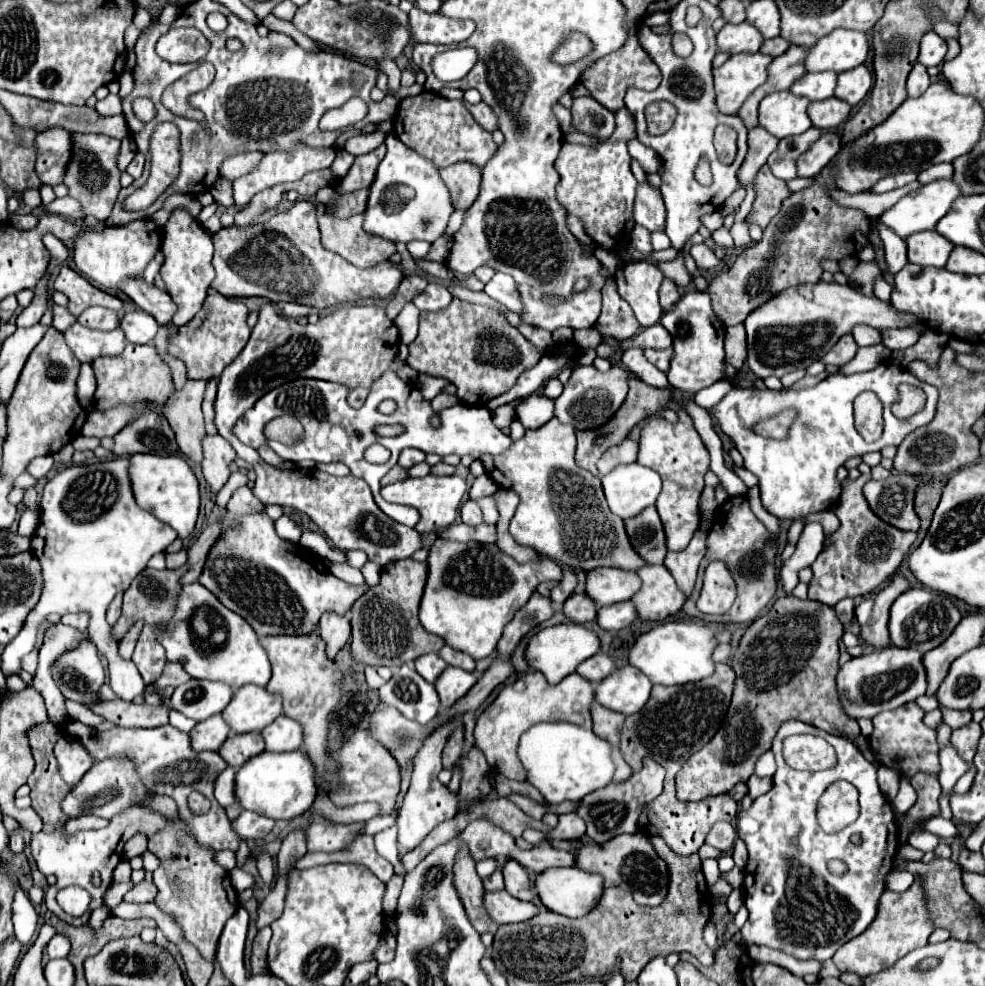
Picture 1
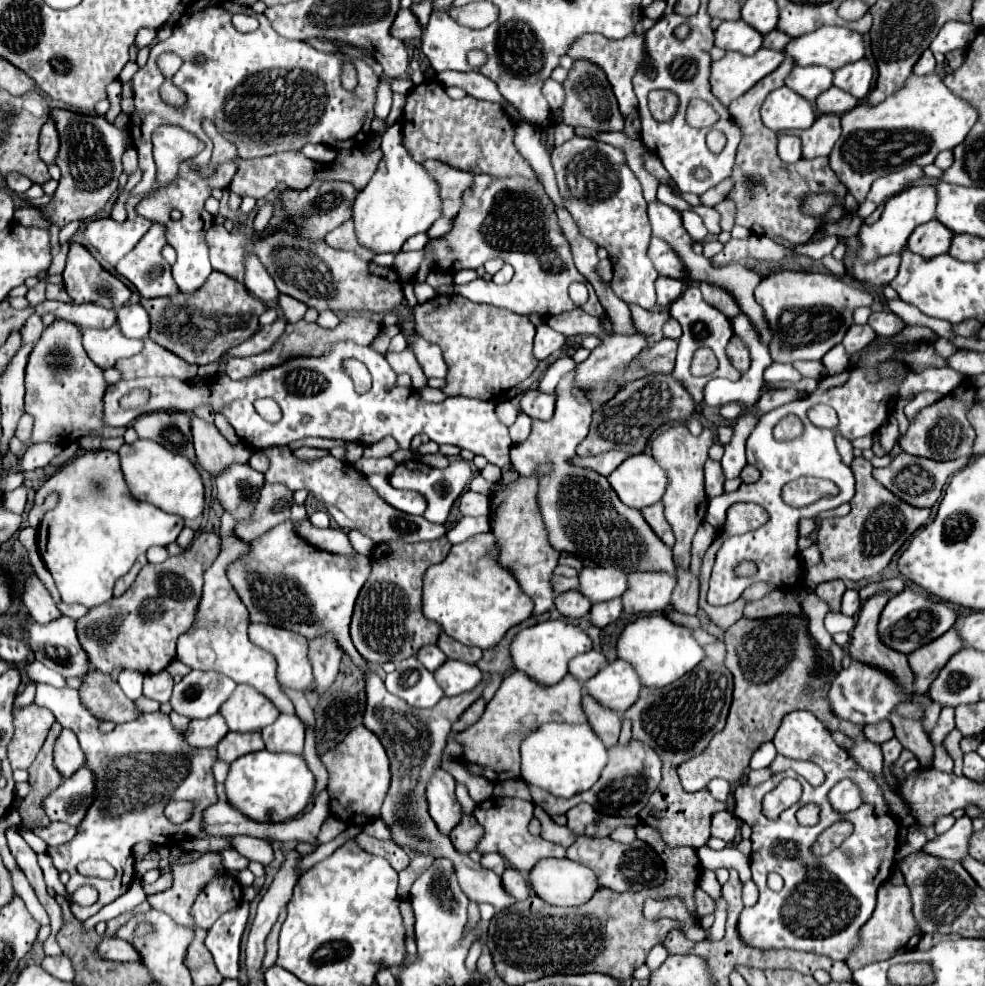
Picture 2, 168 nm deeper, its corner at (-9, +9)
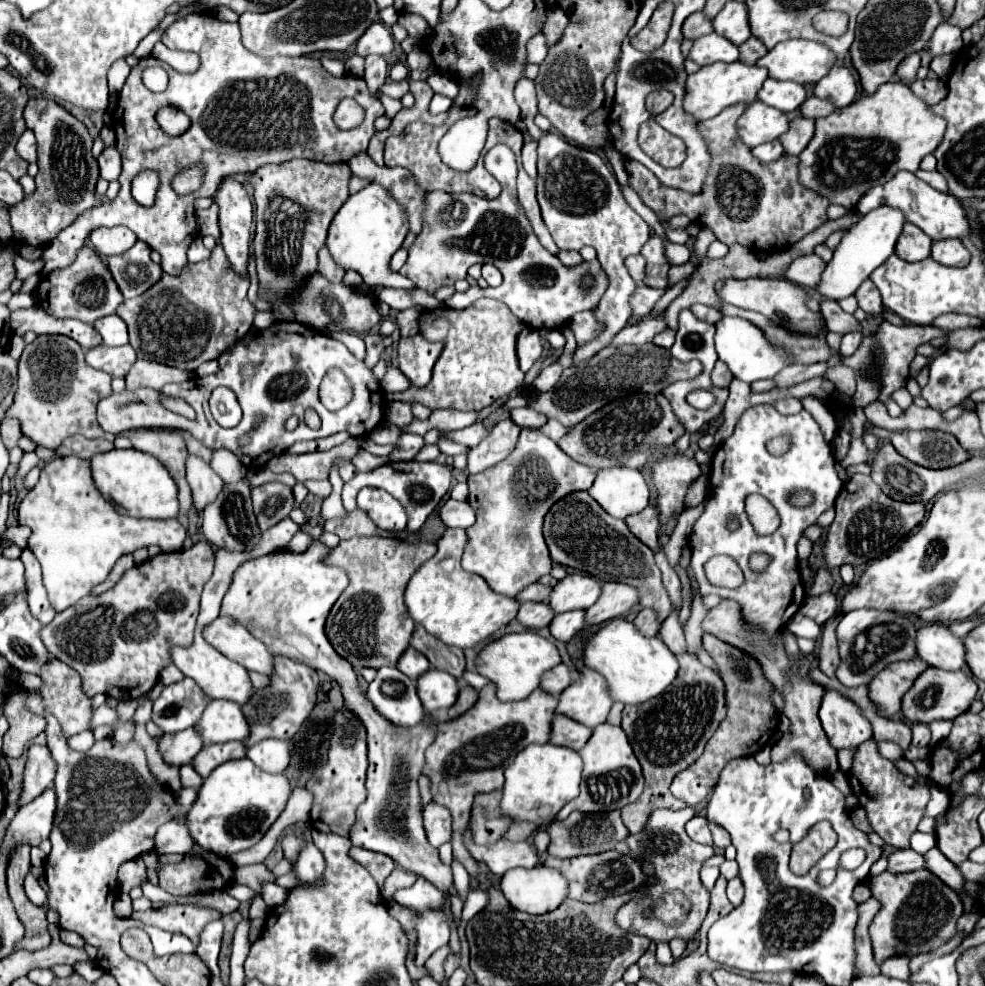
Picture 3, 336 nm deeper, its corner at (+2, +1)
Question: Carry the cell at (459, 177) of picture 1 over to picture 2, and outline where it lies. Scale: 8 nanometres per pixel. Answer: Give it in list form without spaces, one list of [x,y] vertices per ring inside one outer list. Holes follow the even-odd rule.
[[[426,160],[424,166],[426,166],[426,170],[430,170],[430,174],[434,174],[436,182],[440,184],[444,216],[454,218],[458,214],[458,210],[462,208],[462,194],[464,194],[464,190],[468,190],[472,186],[476,174],[470,170],[454,168],[440,160]]]

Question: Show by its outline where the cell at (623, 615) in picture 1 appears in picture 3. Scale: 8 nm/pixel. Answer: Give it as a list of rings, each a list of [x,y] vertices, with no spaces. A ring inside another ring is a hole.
[[[583,610],[555,614],[549,622],[549,632],[559,642],[569,642],[583,628]]]

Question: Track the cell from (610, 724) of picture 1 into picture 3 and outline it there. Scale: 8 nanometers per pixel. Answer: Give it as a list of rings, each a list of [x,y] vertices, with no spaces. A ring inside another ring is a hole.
[[[563,714],[553,716],[551,738],[549,738],[551,744],[581,750],[581,746],[587,742],[589,736],[591,736],[591,728],[581,726],[579,722],[575,722],[575,720],[571,720],[571,718],[563,716]]]

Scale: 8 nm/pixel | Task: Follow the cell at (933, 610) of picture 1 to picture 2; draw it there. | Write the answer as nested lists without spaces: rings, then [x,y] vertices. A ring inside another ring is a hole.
[[[906,588],[904,592],[890,598],[886,608],[882,610],[882,622],[878,628],[880,628],[882,640],[890,648],[910,654],[910,652],[918,650],[920,646],[926,646],[928,642],[940,638],[944,632],[948,632],[954,626],[956,618],[958,618],[958,614],[956,614],[956,610],[952,610],[948,606],[948,602],[934,600],[922,592]]]

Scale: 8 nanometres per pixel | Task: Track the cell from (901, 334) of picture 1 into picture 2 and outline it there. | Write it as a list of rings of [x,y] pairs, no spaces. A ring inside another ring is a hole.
[[[882,310],[882,312],[874,312],[872,316],[870,316],[870,322],[868,322],[872,328],[874,328],[874,332],[876,332],[876,336],[896,336],[898,332],[902,332],[904,330],[904,322],[902,322],[902,318],[898,318],[894,312],[886,312],[886,310]]]

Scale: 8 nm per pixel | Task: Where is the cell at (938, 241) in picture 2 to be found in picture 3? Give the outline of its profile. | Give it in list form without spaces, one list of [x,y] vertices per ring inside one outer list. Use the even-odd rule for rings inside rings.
[[[907,222],[907,226],[903,226],[903,232],[895,244],[895,254],[907,262],[919,262],[929,258],[931,244],[933,240],[923,230]]]

